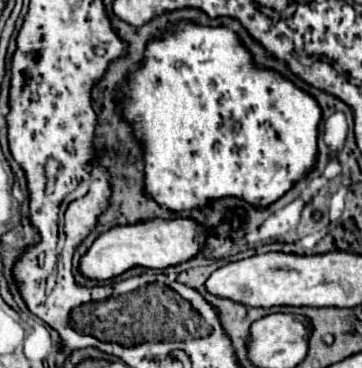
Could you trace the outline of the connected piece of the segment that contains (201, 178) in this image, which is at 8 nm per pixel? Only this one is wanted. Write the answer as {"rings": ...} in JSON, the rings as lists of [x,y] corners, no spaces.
{"rings":[[[179,23],[175,31],[165,31],[159,39],[153,39],[147,43],[147,55],[143,61],[143,67],[139,67],[135,73],[129,75],[127,83],[127,95],[123,101],[123,117],[133,125],[133,131],[137,139],[143,143],[145,149],[145,191],[165,209],[169,211],[183,211],[183,209],[193,209],[205,205],[209,199],[217,197],[243,197],[245,201],[257,205],[257,207],[267,207],[269,203],[277,201],[285,191],[293,187],[295,181],[305,177],[307,171],[313,169],[317,161],[317,127],[321,121],[321,109],[317,101],[295,87],[293,83],[285,81],[281,75],[273,71],[261,71],[253,65],[249,53],[241,47],[237,35],[225,27],[209,29],[209,27],[199,27],[199,25],[189,25],[189,23]]]}

